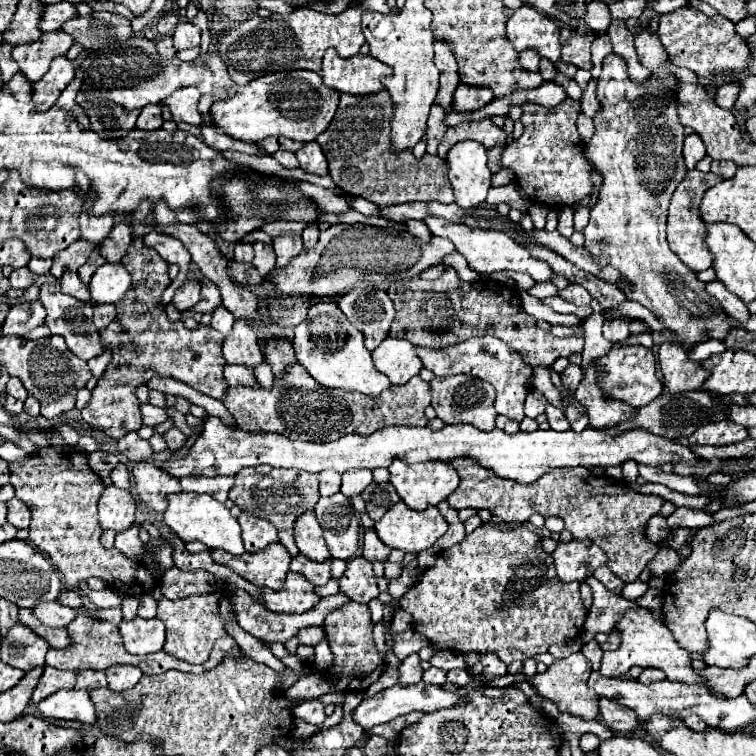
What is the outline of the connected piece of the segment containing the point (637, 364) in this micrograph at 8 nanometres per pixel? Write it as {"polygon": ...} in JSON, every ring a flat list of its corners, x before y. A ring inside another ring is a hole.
{"polygon":[[618,342,612,344,612,350,596,362,600,362,600,370,606,370,602,382,614,398,624,398,624,402,640,408,652,402,662,392,662,382,656,376,656,356,652,350,644,346,630,346]]}

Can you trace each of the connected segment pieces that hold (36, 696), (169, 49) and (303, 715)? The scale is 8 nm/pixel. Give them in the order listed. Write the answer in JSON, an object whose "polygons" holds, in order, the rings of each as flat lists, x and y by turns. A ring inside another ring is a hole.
{"polygons":[[[44,666,44,672,42,672,42,678,32,694,32,702,40,702,44,700,48,694,54,694,56,690,62,690,62,688,74,688,76,686,76,678,78,674,76,672,68,672,68,670,56,670,52,666]],[[164,36,156,46,158,46,158,54,164,56,164,58,174,58,176,56,176,50,172,46,172,38,170,36]],[[308,698,308,700,302,700,300,704,296,704,292,708,292,716,300,718,300,720,306,720,310,724,316,724,316,726,320,726,326,720,324,704,316,698]]]}

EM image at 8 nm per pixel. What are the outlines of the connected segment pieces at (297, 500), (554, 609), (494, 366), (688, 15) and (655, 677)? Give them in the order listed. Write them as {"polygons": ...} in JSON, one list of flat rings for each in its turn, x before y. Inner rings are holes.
{"polygons":[[[244,468,236,474,236,482,230,490,230,500,232,504,236,504,240,510,246,510,258,518,266,518,268,522,272,522,278,530,280,542,288,548,288,552,292,556,298,554,298,548,294,544,292,538,292,528,294,528,294,520,300,512,304,510,312,510,318,502,318,478,316,474,310,472,302,472,302,470,280,470,278,476,268,474,268,476,260,476,254,468]],[[482,524,462,542,444,550,444,554,436,558,436,564,424,570,416,584,400,598,400,606,412,614,412,628,426,636,430,644,460,654,494,652,502,662,510,664,514,660,524,662,536,654,544,654,552,644,566,642,582,632,588,610,580,600,578,588,578,582,564,584,556,578,552,556,542,550,538,534,526,526,500,530,492,524]],[[484,336,484,338,470,338,460,344,448,348,418,348,418,356,424,368,432,370,436,376,452,376,452,374,468,374,490,382,496,388,494,408,498,414,504,414,516,422,524,420,524,400,530,392,530,378,532,366,524,362,524,356,518,350,506,346,500,338]],[[682,6,660,18,658,34,662,46,668,50,668,54,678,66,694,70,700,78,716,82,716,86,736,82,740,80,740,76,744,76,744,70,750,60,750,50,744,38,736,34,734,22,720,14,706,16,694,6]],[[644,668,638,680,640,680,642,684,652,684,652,682,658,682,658,680,664,680,664,678,666,678,666,676,664,676,660,670,656,670,656,668]]]}

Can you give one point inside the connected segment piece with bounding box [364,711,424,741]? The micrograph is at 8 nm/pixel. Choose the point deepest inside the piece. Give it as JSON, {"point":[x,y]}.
{"point":[390,730]}

